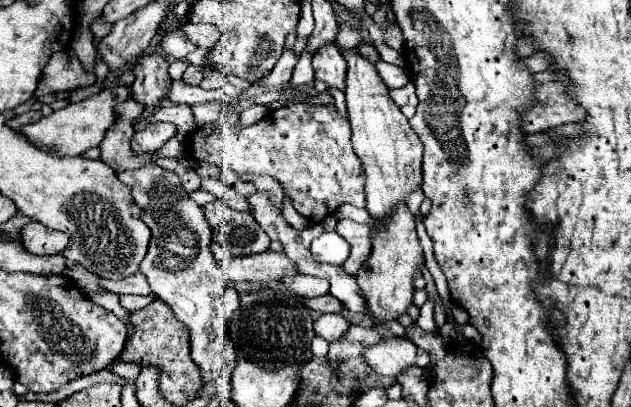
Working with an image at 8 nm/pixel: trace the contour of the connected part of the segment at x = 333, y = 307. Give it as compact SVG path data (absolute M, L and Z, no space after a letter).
M325 294L325 296L321 296L321 298L313 298L313 300L305 300L303 304L307 304L311 310L321 312L321 314L327 314L327 312L331 312L331 314L335 314L335 312L345 314L343 304L341 304L337 298L333 298L331 294Z

